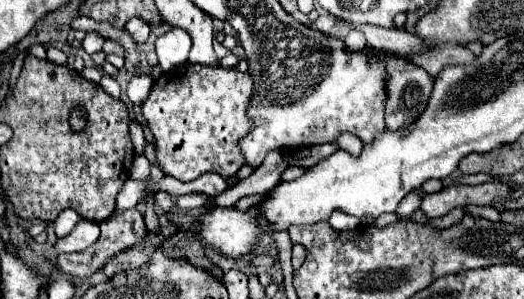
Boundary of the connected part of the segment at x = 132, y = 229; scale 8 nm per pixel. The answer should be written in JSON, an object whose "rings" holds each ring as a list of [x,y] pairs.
{"rings":[[[131,209],[123,215],[117,215],[105,223],[101,223],[101,235],[99,239],[87,247],[85,251],[79,251],[79,253],[65,253],[65,255],[59,255],[59,269],[63,275],[69,275],[69,277],[89,277],[93,273],[97,273],[113,255],[125,251],[127,247],[131,247],[133,243],[141,241],[145,237],[145,221],[143,221],[143,215],[137,211],[137,209]]]}

